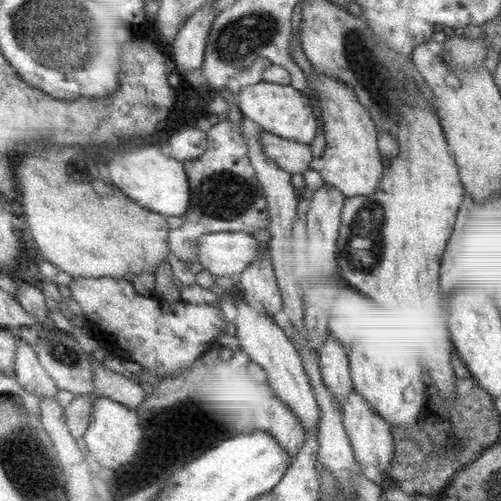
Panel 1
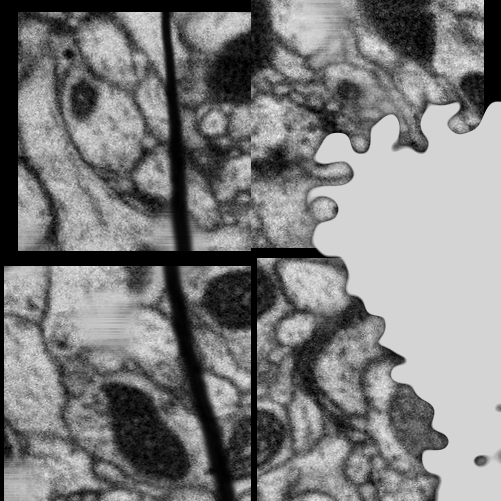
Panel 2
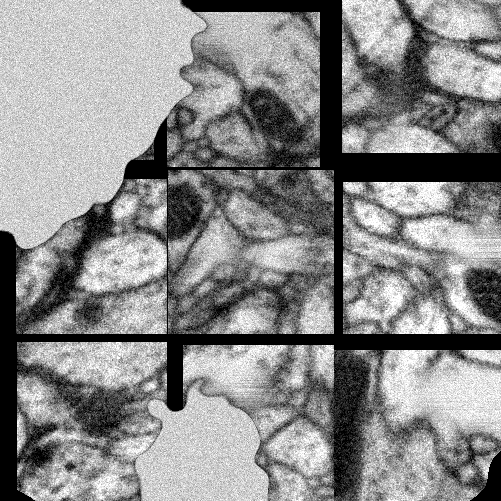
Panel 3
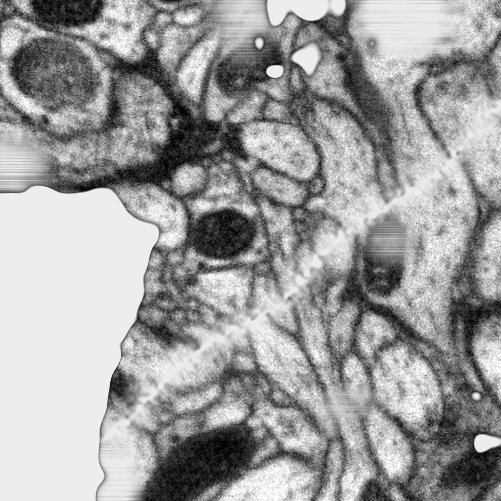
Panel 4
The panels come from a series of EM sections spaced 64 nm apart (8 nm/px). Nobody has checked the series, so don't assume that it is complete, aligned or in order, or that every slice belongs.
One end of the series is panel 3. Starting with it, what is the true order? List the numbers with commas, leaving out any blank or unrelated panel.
3, 4, 1, 2

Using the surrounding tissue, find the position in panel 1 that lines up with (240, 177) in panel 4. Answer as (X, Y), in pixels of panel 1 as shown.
(239, 140)

